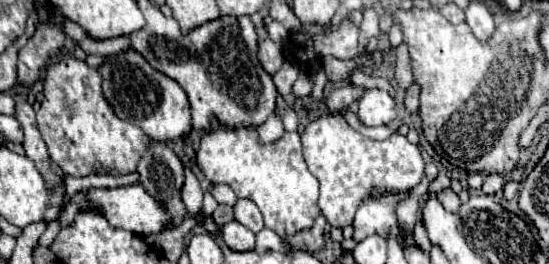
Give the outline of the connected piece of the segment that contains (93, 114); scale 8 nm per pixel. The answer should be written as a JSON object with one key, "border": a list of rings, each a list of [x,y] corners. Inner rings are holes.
{"border":[[[63,55],[59,63],[47,67],[43,95],[37,127],[49,147],[51,159],[63,173],[75,177],[97,173],[127,175],[137,169],[141,153],[145,153],[151,139],[137,125],[113,115],[113,109],[101,95],[101,75],[97,75],[97,69],[71,55]]]}

